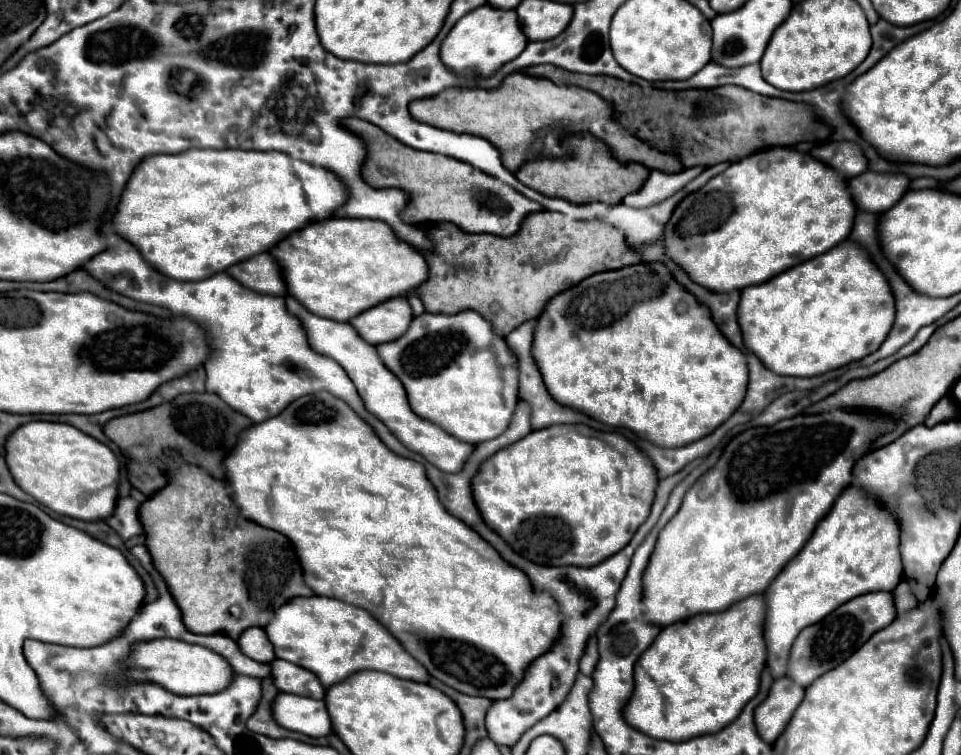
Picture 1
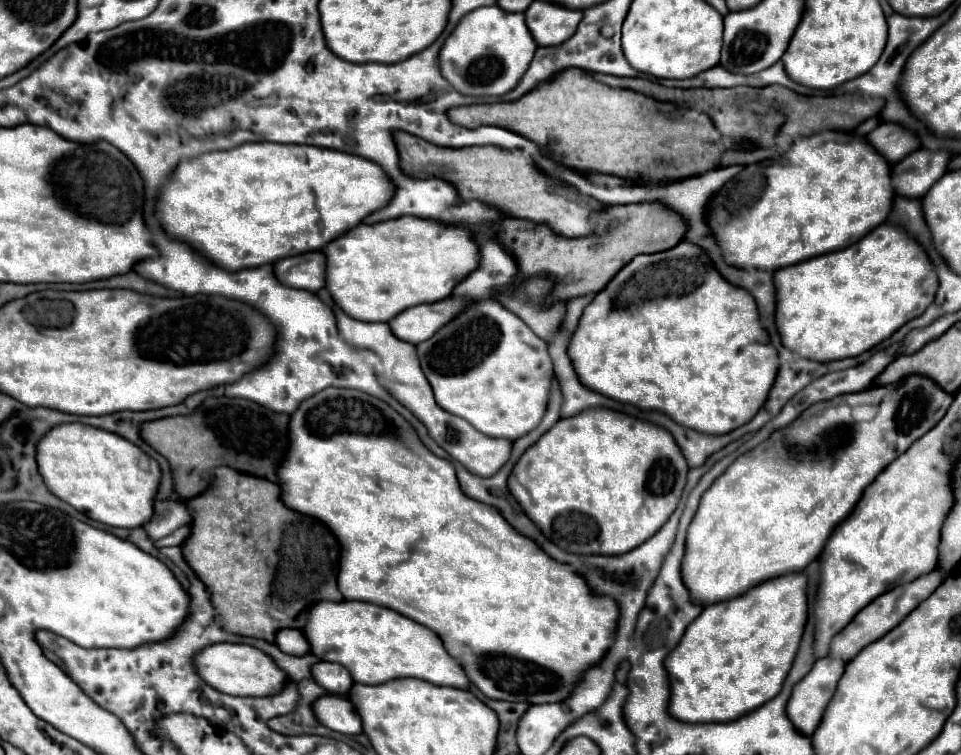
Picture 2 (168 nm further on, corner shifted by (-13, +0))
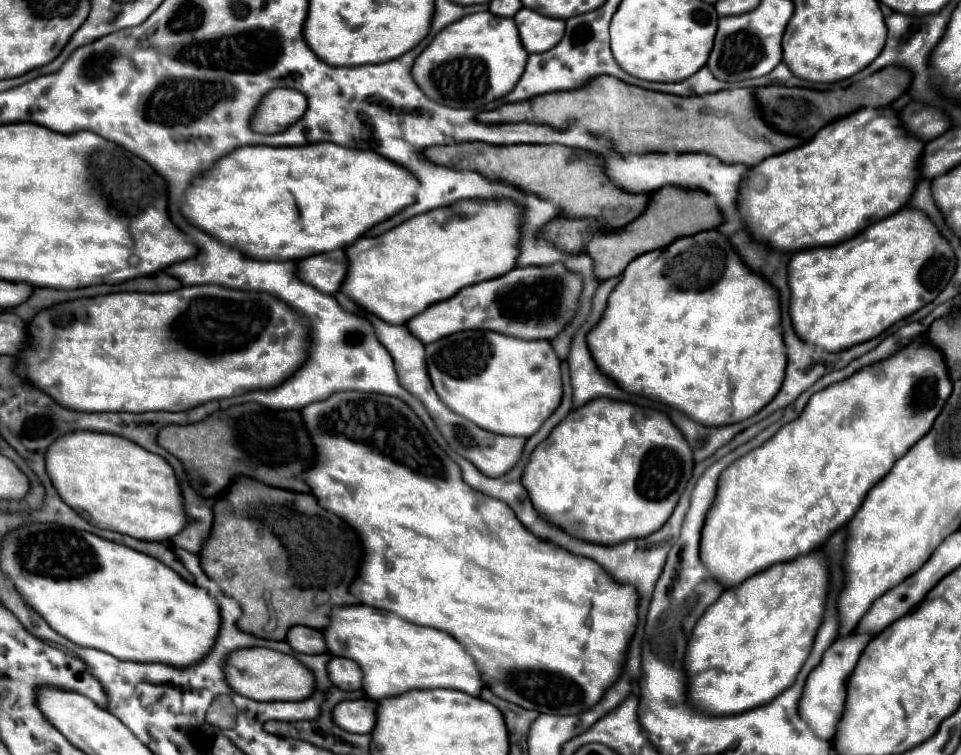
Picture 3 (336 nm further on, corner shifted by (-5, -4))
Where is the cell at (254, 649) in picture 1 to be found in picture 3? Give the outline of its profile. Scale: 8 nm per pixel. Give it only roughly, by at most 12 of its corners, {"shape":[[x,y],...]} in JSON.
{"shape":[[292,627],[286,643],[296,653],[324,653],[322,631]]}

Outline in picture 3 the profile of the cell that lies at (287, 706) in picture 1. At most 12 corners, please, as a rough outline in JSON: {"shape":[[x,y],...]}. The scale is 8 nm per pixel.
{"shape":[[342,701],[332,719],[348,733],[370,733],[376,701]]}

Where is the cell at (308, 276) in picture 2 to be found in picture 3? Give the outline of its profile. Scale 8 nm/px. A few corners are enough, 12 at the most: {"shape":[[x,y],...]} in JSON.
{"shape":[[342,249],[296,263],[296,277],[336,293],[346,275]]}

